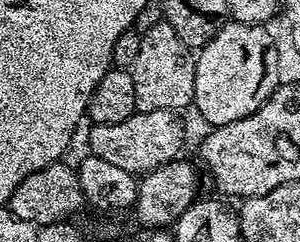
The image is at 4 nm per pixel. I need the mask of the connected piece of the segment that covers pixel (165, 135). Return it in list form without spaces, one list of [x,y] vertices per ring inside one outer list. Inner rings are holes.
[[[172,110],[135,111],[132,118],[124,122],[111,124],[90,124],[89,155],[104,158],[111,166],[120,166],[135,174],[145,174],[167,164],[170,160],[179,159],[182,143],[186,140],[186,128],[182,125],[181,115]]]

